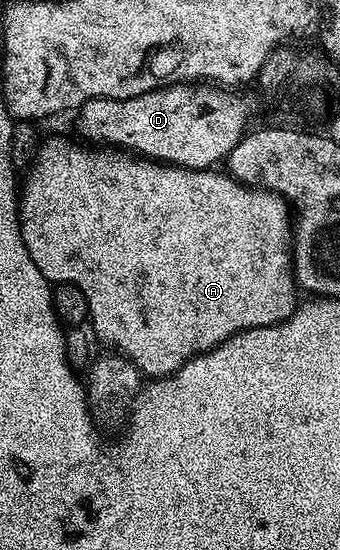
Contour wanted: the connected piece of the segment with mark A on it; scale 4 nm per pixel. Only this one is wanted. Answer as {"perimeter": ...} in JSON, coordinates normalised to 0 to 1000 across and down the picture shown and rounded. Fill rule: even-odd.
{"perimeter":[[[135,247],[121,258],[121,273],[97,298],[85,302],[56,344],[56,385],[62,389],[62,425],[68,442],[103,471],[103,485],[150,515],[218,518],[244,529],[262,560],[259,589],[268,605],[309,631],[329,631],[356,647],[385,656],[400,671],[438,689],[497,684],[538,660],[588,642],[621,638],[656,625],[688,605],[718,598],[759,598],[788,591],[818,591],[871,565],[879,520],[862,507],[862,418],[856,375],[835,358],[791,344],[721,336],[676,322],[671,313],[638,315],[624,307],[541,307],[524,300],[479,300],[471,293],[441,293],[341,267],[265,267],[259,262],[224,264],[191,249]]]}

